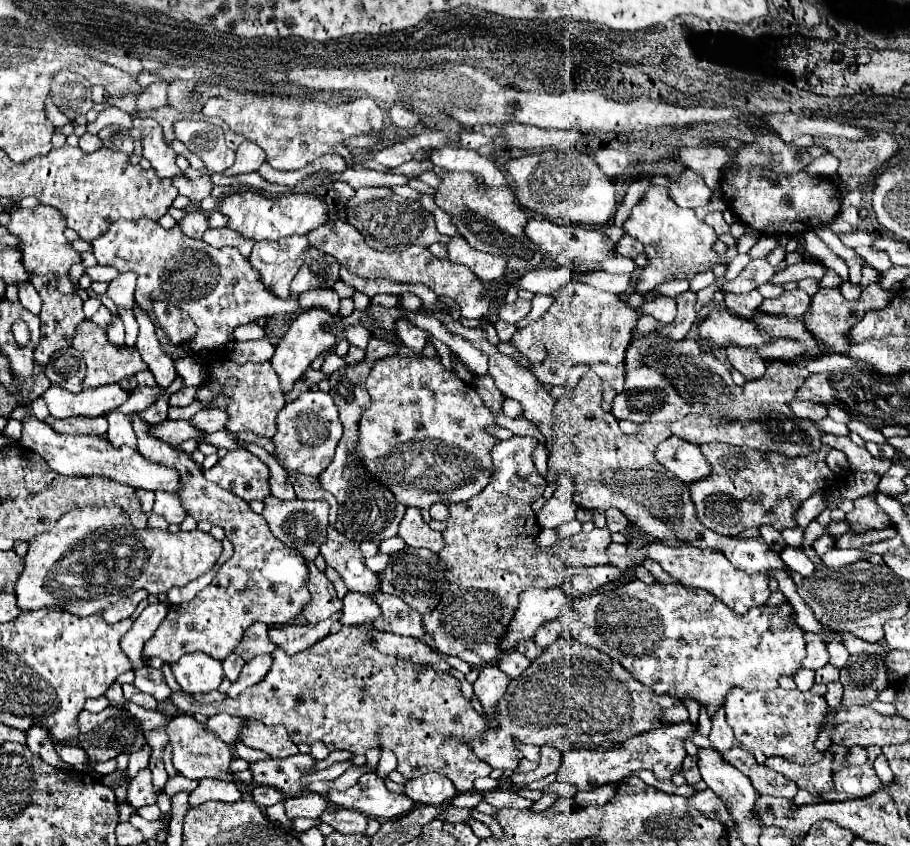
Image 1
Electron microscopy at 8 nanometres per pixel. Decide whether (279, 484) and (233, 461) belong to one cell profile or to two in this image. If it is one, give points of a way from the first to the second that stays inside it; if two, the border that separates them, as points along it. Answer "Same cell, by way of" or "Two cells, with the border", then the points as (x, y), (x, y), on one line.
Two cells, with the border (245, 448), (246, 450), (251, 452), (251, 454), (257, 456), (259, 460), (262, 460), (269, 467), (271, 496)

